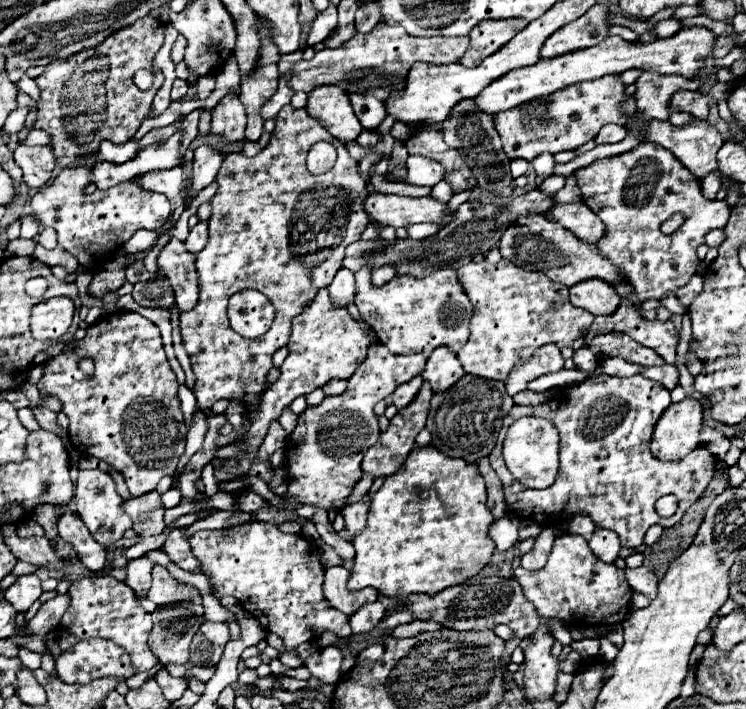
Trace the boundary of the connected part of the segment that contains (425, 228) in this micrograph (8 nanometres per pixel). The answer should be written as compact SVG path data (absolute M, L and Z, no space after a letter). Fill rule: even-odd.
M411 224L411 226L407 226L407 234L411 238L417 238L417 240L433 236L435 232L439 232L439 226L435 226L435 224Z

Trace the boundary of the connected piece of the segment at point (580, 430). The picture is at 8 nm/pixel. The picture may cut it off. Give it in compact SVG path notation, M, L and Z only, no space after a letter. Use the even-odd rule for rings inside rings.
M603 374L587 378L577 386L561 388L547 402L535 408L515 406L503 418L499 440L489 454L491 466L503 482L509 510L519 518L537 522L539 526L557 526L575 514L587 514L597 528L615 530L627 548L641 546L645 532L653 524L665 528L677 524L687 508L705 492L707 484L715 476L717 460L705 446L697 446L683 460L675 462L663 462L651 454L649 446L653 428L669 404L669 390L659 382L639 374L631 378L611 378ZM529 414L551 420L559 430L561 466L555 482L543 490L517 490L505 464L497 464L497 460L501 462L501 444L507 428L517 418ZM665 494L679 494L679 508L671 518L661 518L655 512L655 502Z

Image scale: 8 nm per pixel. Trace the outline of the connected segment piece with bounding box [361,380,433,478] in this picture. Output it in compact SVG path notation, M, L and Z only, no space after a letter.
M423 380L423 386L421 386L421 390L419 390L419 394L413 398L413 402L411 402L409 406L401 408L401 410L391 418L389 428L387 428L385 432L381 432L377 444L371 446L371 448L365 452L363 462L361 462L363 474L371 474L373 478L391 476L391 474L395 474L395 472L403 466L407 454L409 454L411 448L415 446L415 438L417 438L419 430L425 426L427 412L429 412L429 402L431 402L431 394L433 394L431 384L427 384L427 380Z

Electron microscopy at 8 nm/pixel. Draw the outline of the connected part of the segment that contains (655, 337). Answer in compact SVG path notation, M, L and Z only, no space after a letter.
M623 298L613 314L597 316L593 326L589 328L589 334L593 336L607 332L625 332L639 344L653 348L657 354L661 354L667 364L675 364L675 348L679 338L673 322L643 318L629 298Z

